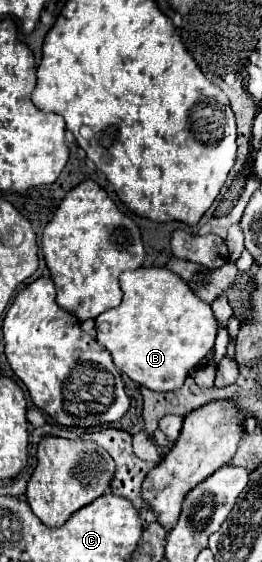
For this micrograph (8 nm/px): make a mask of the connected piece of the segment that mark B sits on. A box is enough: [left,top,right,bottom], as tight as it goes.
[96,267,218,391]

